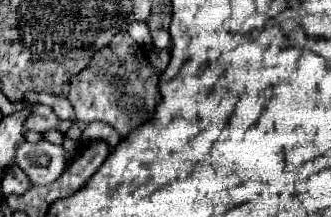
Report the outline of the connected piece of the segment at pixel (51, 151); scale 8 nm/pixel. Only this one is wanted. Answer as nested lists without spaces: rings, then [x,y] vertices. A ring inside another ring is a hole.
[[[39,139],[37,143],[21,143],[17,147],[17,165],[27,173],[33,185],[49,185],[67,167],[69,155],[61,145]]]

